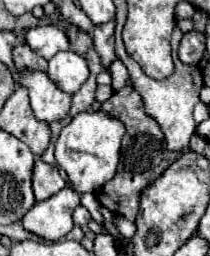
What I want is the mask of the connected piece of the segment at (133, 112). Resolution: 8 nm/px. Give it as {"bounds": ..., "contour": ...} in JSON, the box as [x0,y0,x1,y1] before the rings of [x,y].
{"bounds":[98,84,182,220],"contour":[[[128,84],[124,86],[120,92],[114,92],[110,100],[106,100],[102,106],[100,106],[102,112],[106,112],[108,116],[112,118],[118,118],[124,128],[126,128],[126,134],[124,134],[124,140],[122,140],[122,156],[120,156],[120,164],[118,164],[118,172],[116,176],[112,178],[112,182],[108,182],[100,194],[98,194],[98,200],[108,208],[112,210],[114,214],[122,214],[126,216],[128,220],[134,220],[136,214],[138,214],[138,198],[140,198],[140,192],[150,184],[154,182],[156,178],[162,176],[162,172],[172,164],[176,162],[182,152],[168,152],[166,146],[164,146],[164,136],[162,136],[162,130],[160,126],[144,112],[144,104],[142,104],[142,98],[140,94]]]}

